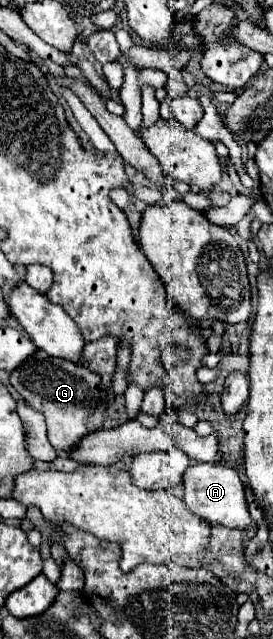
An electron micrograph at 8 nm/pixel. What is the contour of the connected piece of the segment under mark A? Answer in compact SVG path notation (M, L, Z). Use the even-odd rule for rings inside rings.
M191 463L183 475L183 487L183 501L195 515L203 517L207 523L239 529L247 539L253 539L257 535L257 523L249 515L243 483L235 469L225 467L223 463Z

